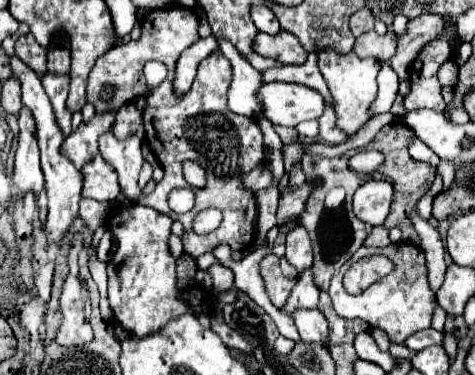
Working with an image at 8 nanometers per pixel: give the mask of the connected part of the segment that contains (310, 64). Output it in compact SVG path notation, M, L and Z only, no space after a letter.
M308 53L308 59L304 61L304 65L276 65L272 69L266 69L262 73L262 81L266 81L266 83L268 81L285 81L308 85L308 87L320 91L322 97L332 105L330 91L316 65L316 53Z

